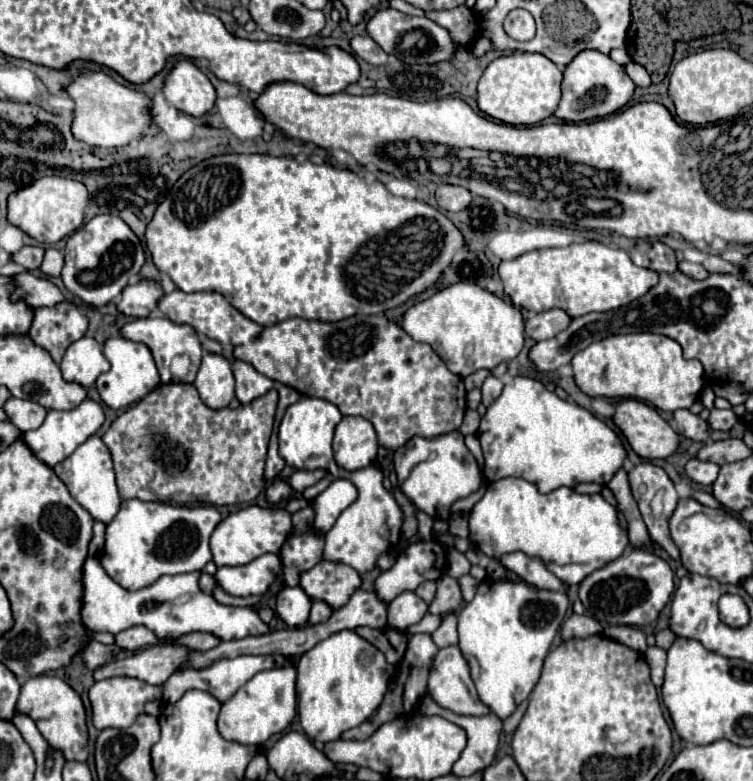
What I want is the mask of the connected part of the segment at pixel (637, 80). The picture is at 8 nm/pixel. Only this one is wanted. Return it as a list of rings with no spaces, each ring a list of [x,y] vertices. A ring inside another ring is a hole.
[[[629,63],[625,69],[627,69],[627,75],[633,79],[635,85],[639,85],[639,87],[643,87],[643,89],[651,85],[649,73],[647,73],[639,63]]]

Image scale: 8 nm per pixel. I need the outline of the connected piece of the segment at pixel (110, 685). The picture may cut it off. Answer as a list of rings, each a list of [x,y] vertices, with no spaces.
[[[111,677],[111,679],[95,681],[89,689],[89,701],[91,701],[91,709],[93,709],[93,725],[99,731],[107,729],[107,727],[125,729],[125,727],[133,725],[133,721],[143,713],[143,707],[147,701],[161,699],[161,695],[163,695],[161,685],[149,685],[145,681],[131,679],[131,677]]]

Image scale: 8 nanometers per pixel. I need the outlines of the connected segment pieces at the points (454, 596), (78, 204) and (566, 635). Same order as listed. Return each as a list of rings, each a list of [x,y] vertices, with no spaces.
[[[443,575],[437,579],[437,593],[435,599],[429,603],[429,613],[433,615],[447,615],[461,607],[461,589],[457,581],[449,575]]]
[[[41,177],[25,189],[9,195],[9,223],[23,229],[29,237],[39,243],[55,243],[63,237],[69,237],[83,225],[85,207],[89,201],[89,193],[83,183],[63,177]]]
[[[573,613],[561,625],[561,641],[585,639],[585,637],[591,637],[591,635],[601,635],[601,631],[603,631],[603,627],[593,617]]]

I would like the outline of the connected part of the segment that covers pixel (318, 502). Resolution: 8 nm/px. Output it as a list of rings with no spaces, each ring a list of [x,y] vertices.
[[[337,479],[333,481],[315,501],[315,527],[319,531],[329,531],[337,517],[357,499],[357,487],[351,481]]]

